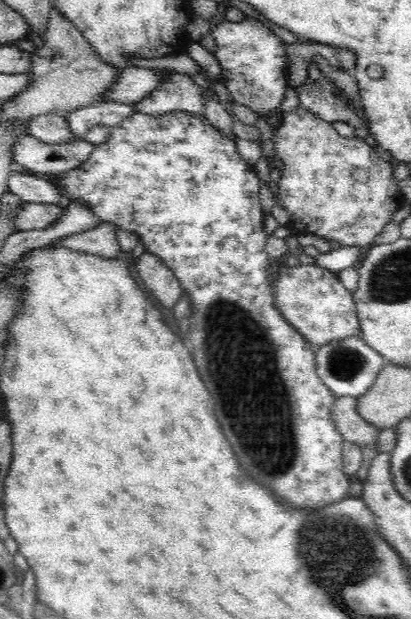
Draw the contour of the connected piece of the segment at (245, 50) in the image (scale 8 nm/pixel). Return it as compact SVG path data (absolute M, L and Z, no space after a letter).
M247 16L242 22L216 21L212 35L216 42L214 55L222 68L219 82L227 87L235 103L248 106L258 118L268 118L276 131L283 122L277 114L289 86L284 69L285 42L259 20Z

